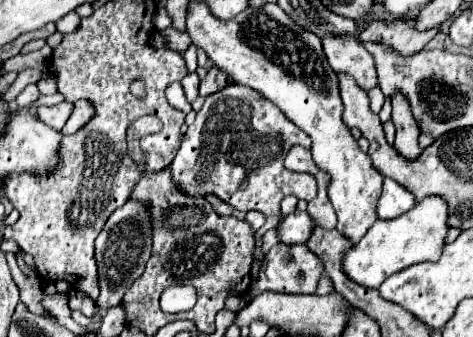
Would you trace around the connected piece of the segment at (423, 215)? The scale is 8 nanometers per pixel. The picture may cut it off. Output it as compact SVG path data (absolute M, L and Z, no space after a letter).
M426 197L420 205L396 219L378 219L354 247L342 253L342 271L354 283L368 289L378 289L382 281L386 281L392 273L406 269L408 265L416 265L420 261L438 261L442 255L444 237L448 233L446 219L448 205L440 197Z

